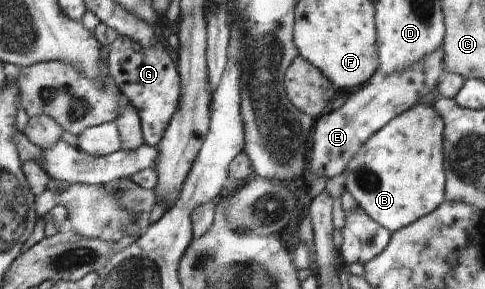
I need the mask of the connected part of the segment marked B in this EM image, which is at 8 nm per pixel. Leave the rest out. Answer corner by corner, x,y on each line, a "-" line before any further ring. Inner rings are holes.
430,104
413,107
413,110
394,118
384,129
377,131
364,144
345,173
346,191
349,191
373,221
391,234
412,225
432,213
446,199
447,170
444,168
444,119

